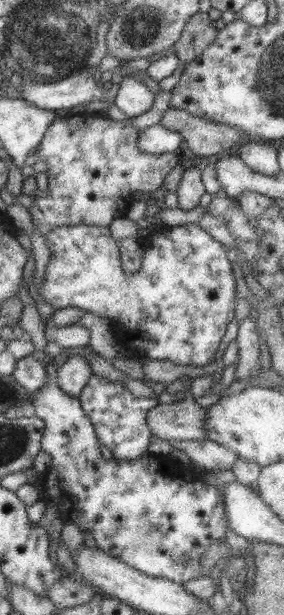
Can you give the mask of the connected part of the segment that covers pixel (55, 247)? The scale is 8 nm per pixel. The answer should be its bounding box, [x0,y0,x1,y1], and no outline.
[38,223,234,366]

